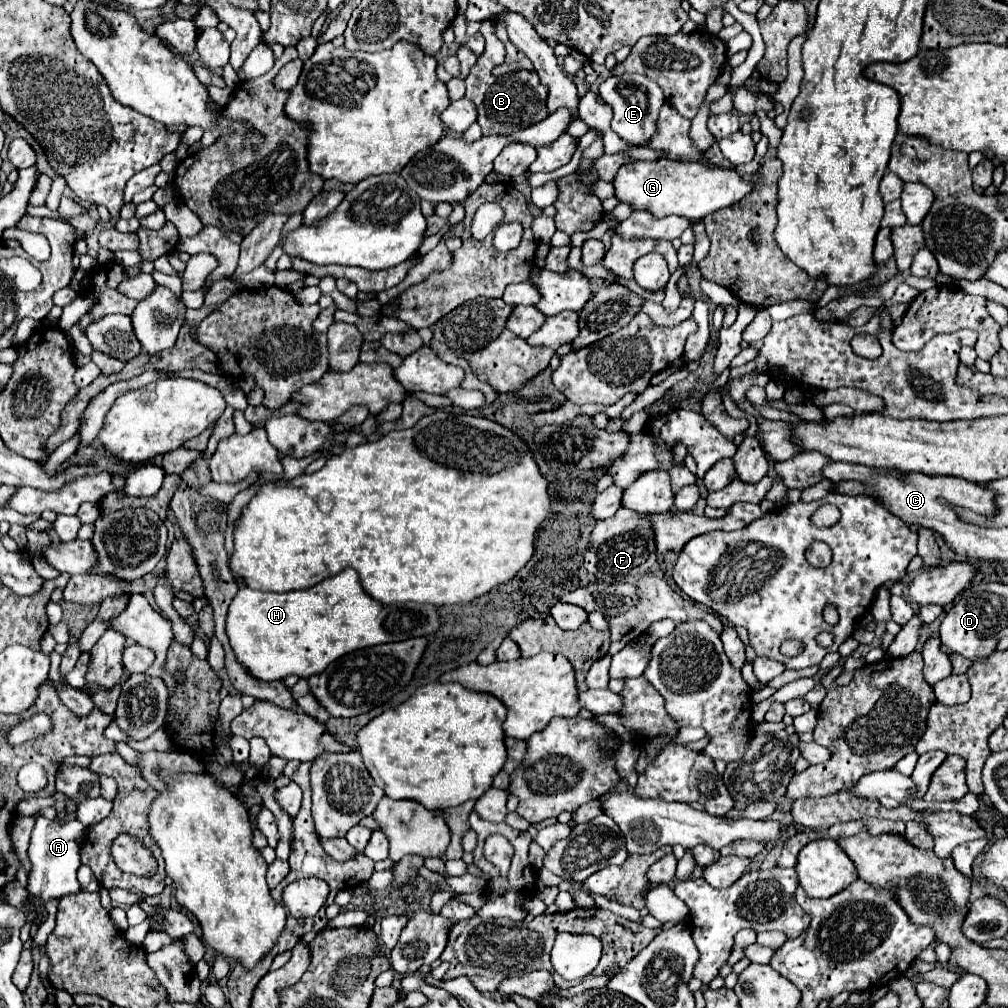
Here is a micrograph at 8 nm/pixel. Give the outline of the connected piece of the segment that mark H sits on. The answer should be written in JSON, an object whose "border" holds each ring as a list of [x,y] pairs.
{"border":[[[345,569],[303,591],[265,593],[241,587],[225,619],[225,633],[237,661],[259,681],[277,681],[287,675],[307,679],[351,651],[429,635],[437,627],[439,615],[433,605],[383,605],[363,591],[353,569]]]}

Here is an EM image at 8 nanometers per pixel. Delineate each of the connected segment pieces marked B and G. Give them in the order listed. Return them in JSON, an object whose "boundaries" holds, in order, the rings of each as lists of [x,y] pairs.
{"boundaries":[[[[489,19],[481,23],[481,35],[487,41],[485,53],[477,59],[469,77],[465,79],[465,87],[467,87],[465,95],[467,95],[467,99],[471,99],[475,103],[477,123],[481,125],[483,135],[509,135],[509,133],[521,131],[523,127],[539,123],[541,119],[545,119],[549,115],[547,107],[545,107],[547,89],[539,83],[537,73],[515,71],[515,73],[509,73],[509,75],[493,77],[491,69],[501,63],[503,43],[495,37],[495,27],[491,25]]],[[[763,135],[756,144],[756,155],[753,161],[739,165],[735,169],[705,167],[699,163],[681,163],[677,159],[659,159],[655,163],[649,161],[625,163],[617,171],[617,177],[613,179],[615,197],[623,203],[629,203],[635,211],[649,211],[657,219],[667,215],[703,219],[713,211],[739,203],[755,187],[759,162],[767,151],[768,139]]]]}

